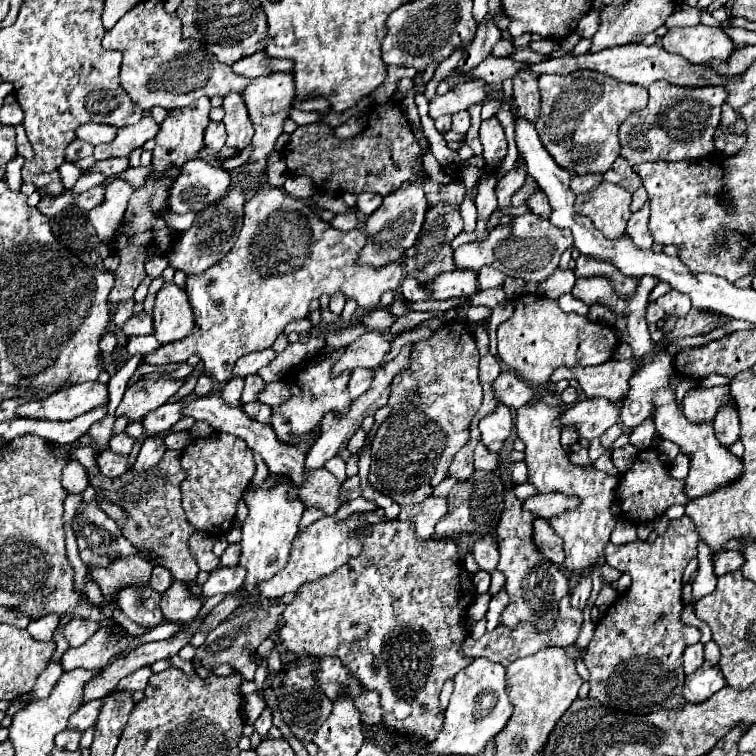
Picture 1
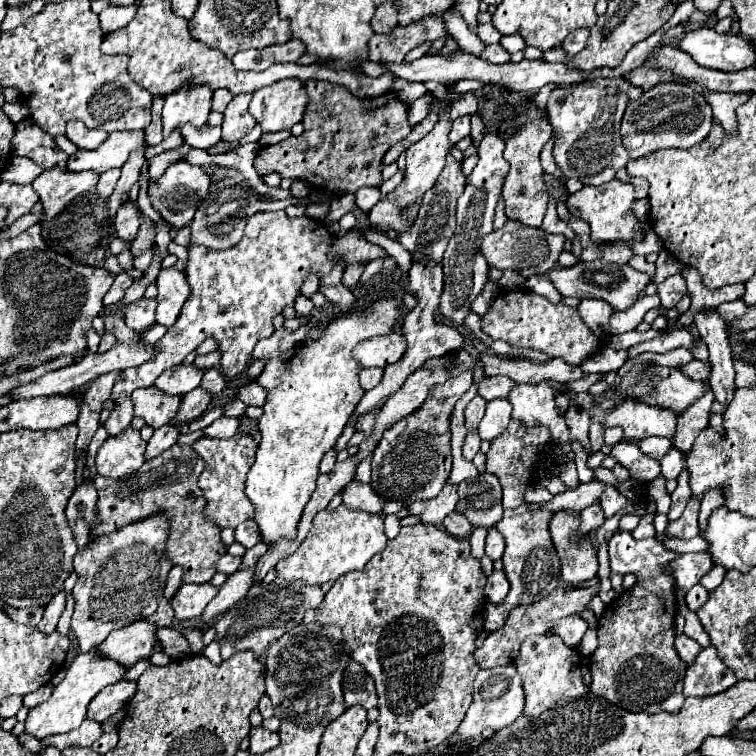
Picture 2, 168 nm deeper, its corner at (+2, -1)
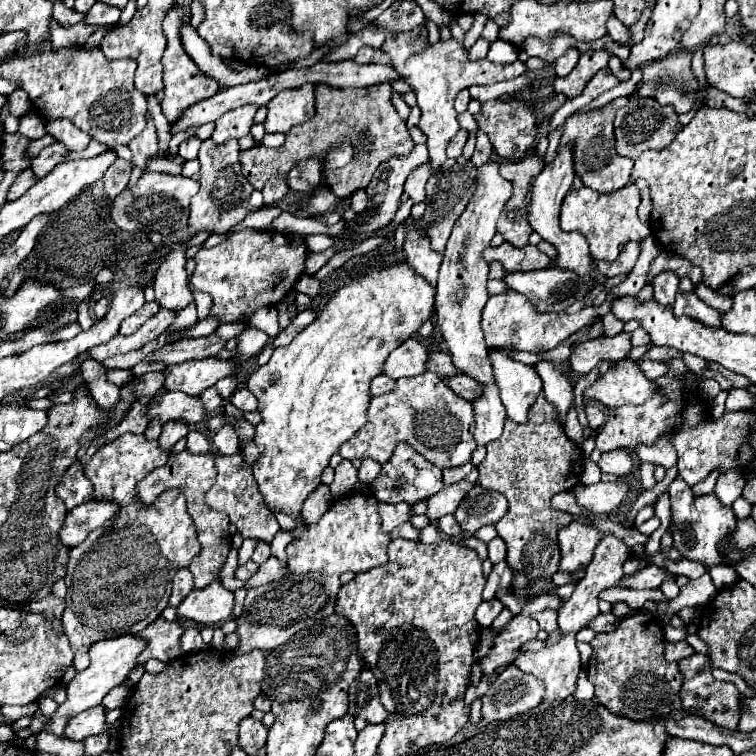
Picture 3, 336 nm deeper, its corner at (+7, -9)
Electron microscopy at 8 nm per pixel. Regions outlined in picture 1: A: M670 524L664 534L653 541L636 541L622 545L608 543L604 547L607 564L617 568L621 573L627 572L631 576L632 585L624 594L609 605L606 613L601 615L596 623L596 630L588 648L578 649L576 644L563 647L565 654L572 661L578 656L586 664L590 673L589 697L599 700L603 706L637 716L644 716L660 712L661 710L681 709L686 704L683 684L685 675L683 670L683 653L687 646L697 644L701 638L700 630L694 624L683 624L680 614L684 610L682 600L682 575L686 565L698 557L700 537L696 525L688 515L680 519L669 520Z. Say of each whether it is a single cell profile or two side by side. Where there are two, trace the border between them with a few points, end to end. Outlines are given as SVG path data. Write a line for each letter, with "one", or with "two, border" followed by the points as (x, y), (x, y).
A: one

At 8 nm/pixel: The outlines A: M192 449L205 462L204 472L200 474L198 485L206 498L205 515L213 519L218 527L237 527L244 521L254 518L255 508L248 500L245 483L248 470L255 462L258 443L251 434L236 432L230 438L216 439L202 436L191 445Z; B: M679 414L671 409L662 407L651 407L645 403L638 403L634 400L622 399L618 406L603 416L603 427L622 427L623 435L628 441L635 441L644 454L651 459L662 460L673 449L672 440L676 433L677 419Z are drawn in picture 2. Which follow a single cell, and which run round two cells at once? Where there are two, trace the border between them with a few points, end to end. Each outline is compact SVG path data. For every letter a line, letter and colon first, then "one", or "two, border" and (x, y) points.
A: one
B: two, border (670, 440), (666, 436), (654, 435), (647, 436), (637, 442)

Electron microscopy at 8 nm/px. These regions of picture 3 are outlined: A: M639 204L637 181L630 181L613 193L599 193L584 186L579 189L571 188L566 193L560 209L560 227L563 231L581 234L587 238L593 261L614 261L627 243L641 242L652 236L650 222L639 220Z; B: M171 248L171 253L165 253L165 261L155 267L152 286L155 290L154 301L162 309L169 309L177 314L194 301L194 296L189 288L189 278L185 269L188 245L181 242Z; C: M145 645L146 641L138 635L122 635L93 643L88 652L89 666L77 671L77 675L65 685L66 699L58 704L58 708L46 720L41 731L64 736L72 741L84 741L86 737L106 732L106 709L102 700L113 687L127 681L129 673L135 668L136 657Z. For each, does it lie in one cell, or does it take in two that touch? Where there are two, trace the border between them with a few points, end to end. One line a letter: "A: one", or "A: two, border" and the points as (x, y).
A: one
B: one
C: two, border (101, 704), (97, 703), (85, 708), (74, 716), (64, 726), (63, 735)

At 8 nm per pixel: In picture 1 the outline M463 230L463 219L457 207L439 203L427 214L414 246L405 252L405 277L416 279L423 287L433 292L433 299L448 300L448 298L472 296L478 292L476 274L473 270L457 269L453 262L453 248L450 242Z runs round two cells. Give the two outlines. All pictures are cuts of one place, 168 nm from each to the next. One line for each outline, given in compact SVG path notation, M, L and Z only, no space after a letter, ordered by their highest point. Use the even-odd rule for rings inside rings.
M439 203L432 209L427 209L427 214L418 234L414 246L408 247L405 252L405 277L416 279L421 285L432 282L438 275L451 270L456 270L453 262L453 248L450 242L463 230L463 219L457 207Z
M456 269L438 275L432 282L423 287L433 292L433 299L448 300L448 298L472 296L478 292L476 274L473 270Z

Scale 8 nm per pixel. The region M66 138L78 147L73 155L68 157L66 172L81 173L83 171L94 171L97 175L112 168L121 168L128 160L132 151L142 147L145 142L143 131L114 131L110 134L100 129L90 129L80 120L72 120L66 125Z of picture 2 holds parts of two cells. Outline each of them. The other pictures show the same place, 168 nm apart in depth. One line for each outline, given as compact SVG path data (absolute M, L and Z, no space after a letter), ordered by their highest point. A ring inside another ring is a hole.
M72 120L66 125L66 138L74 143L78 150L90 151L99 147L108 137L106 131L90 129L80 120Z
M114 131L103 143L90 151L78 150L68 157L66 172L94 171L97 175L112 168L121 168L132 151L145 142L143 131Z

